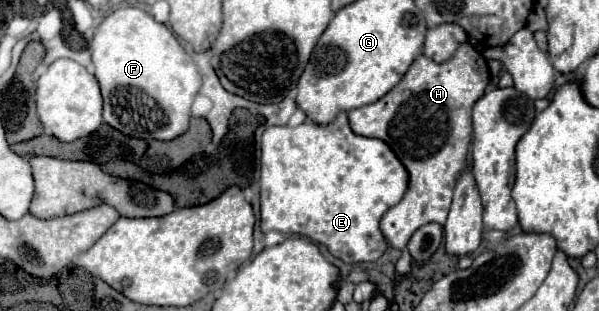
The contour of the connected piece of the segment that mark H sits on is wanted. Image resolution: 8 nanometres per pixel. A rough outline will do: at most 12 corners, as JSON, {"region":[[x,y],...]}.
{"region":[[469,43],[419,55],[379,101],[349,111],[357,135],[409,171],[381,219],[411,271],[409,237],[445,225],[489,85]]}

